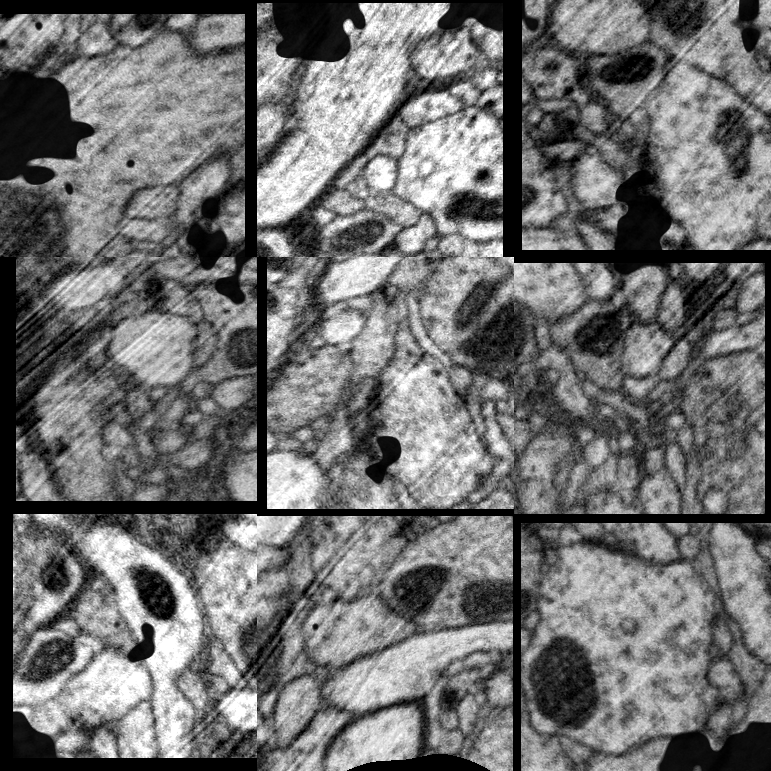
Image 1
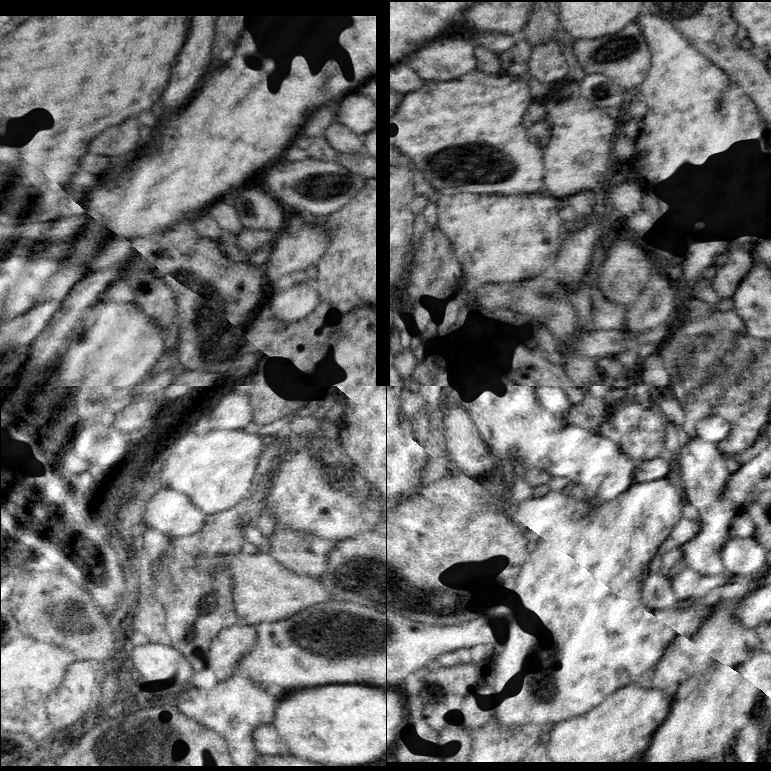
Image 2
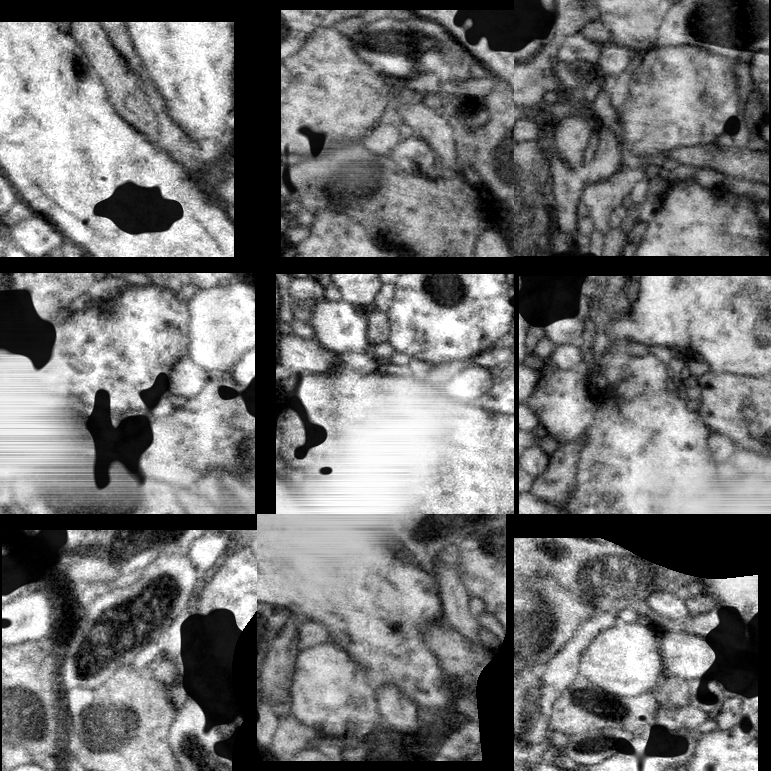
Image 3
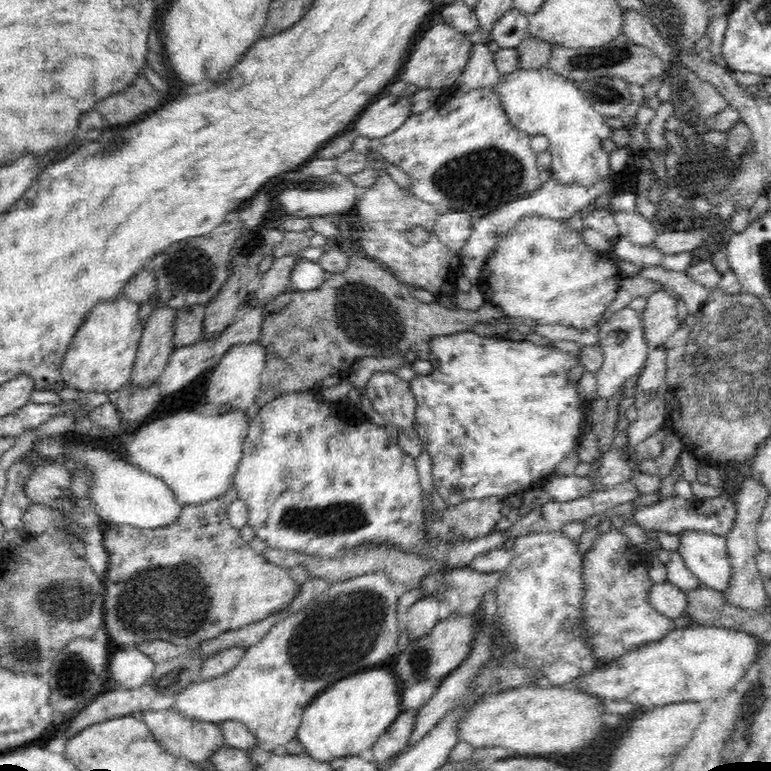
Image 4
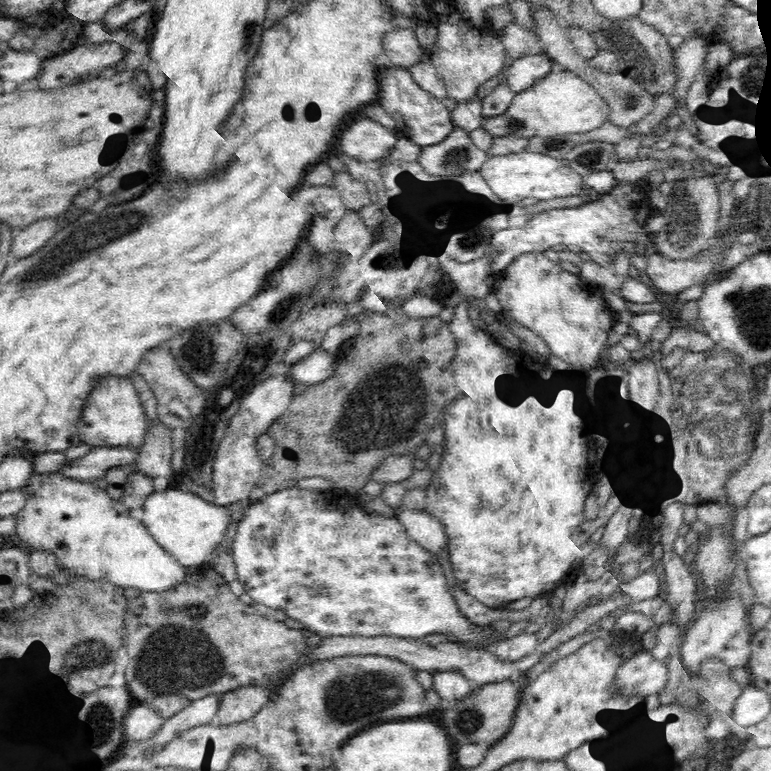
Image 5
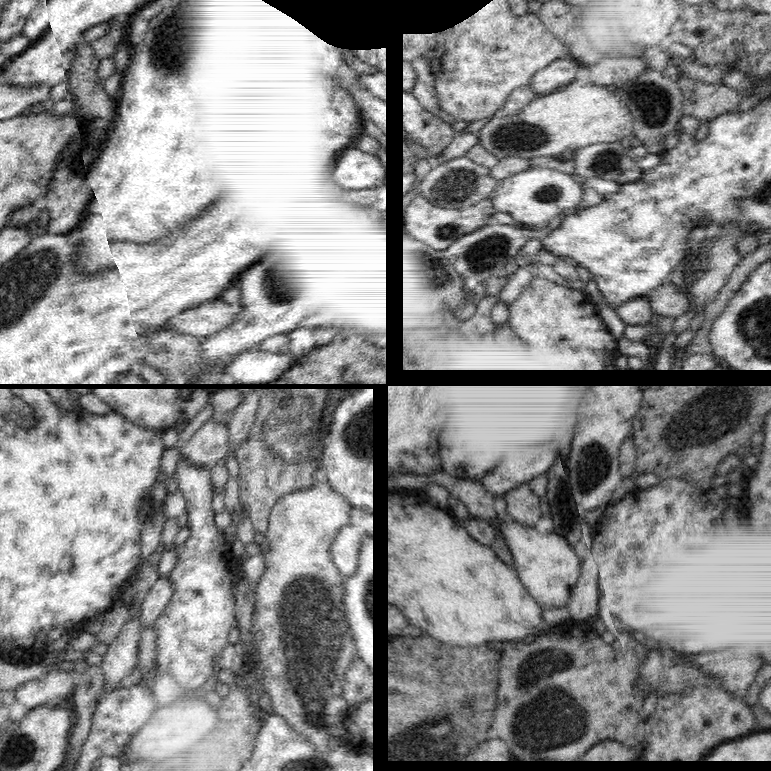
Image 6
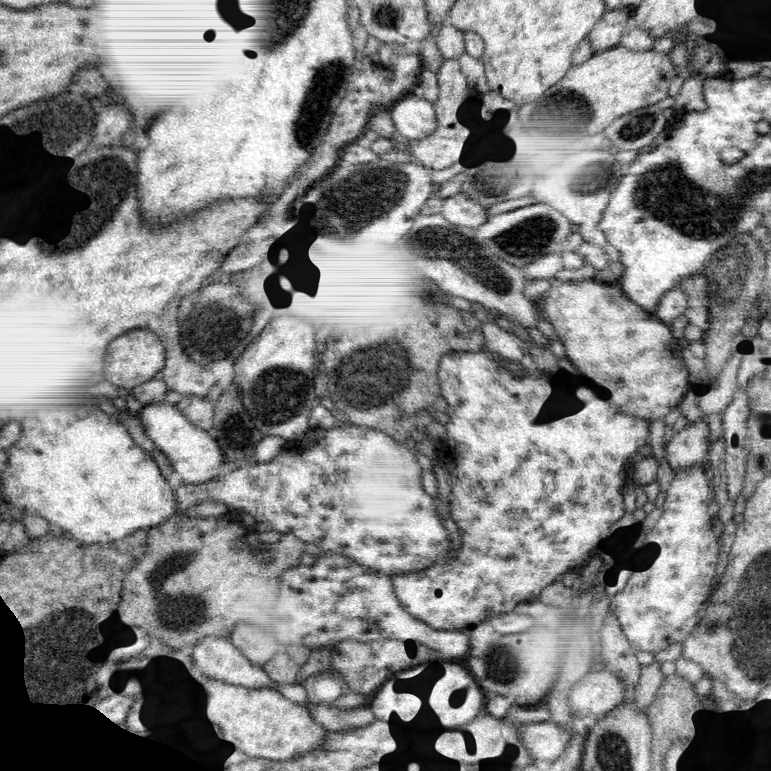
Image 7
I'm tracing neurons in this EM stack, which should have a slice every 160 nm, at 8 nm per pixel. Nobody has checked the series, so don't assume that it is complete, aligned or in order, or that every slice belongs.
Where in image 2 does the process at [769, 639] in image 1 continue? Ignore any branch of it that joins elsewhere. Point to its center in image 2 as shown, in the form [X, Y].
[705, 476]

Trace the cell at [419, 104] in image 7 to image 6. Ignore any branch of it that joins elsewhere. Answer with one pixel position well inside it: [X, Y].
[355, 169]

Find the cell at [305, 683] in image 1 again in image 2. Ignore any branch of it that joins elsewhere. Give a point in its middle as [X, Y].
[233, 643]

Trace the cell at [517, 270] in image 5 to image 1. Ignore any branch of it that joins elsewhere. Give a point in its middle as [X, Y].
[542, 276]

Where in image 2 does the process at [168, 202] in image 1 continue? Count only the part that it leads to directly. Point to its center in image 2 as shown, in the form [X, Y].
[120, 139]

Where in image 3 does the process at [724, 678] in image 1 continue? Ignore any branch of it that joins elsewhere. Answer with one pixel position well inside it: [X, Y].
[555, 485]

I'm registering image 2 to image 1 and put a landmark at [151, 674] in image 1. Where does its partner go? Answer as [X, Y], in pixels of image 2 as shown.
[89, 637]

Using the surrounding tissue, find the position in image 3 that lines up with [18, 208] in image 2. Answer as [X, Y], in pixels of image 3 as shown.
[421, 534]

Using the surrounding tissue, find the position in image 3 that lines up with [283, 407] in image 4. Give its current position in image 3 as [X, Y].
[169, 297]

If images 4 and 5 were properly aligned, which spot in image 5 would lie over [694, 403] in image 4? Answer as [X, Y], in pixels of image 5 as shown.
[686, 451]

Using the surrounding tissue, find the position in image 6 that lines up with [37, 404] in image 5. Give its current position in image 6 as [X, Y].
[407, 417]

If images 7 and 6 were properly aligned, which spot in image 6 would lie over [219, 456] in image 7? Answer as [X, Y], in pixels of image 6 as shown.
[555, 569]

